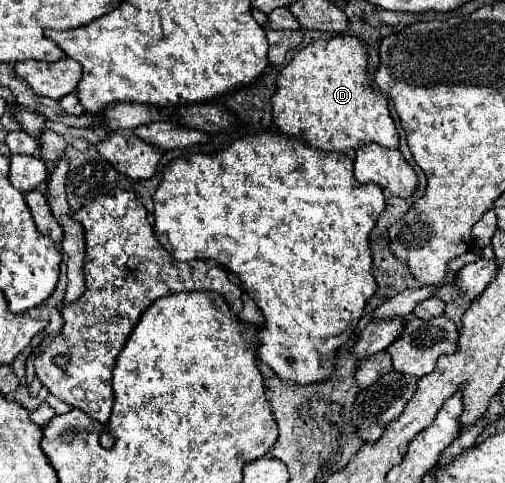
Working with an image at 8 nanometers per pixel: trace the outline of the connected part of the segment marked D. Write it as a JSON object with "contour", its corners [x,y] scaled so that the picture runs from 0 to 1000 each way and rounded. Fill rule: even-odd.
{"contour":[[[661,75],[650,83],[626,83],[582,112],[578,128],[562,137],[547,161],[547,190],[539,199],[543,257],[554,273],[606,290],[634,311],[689,315],[725,294],[745,294],[760,306],[788,306],[788,273],[768,232],[768,207],[729,174],[729,99],[709,75]]]}

